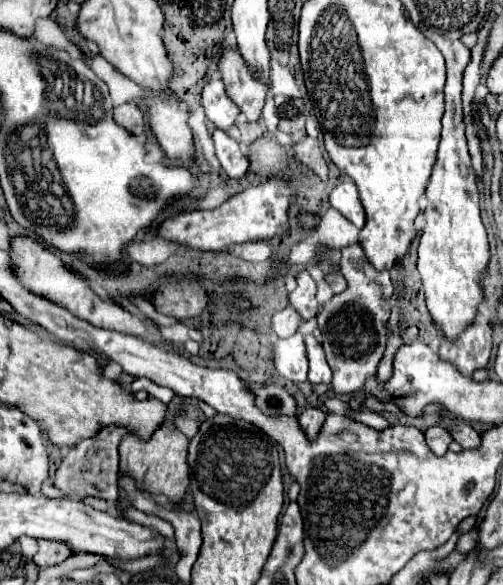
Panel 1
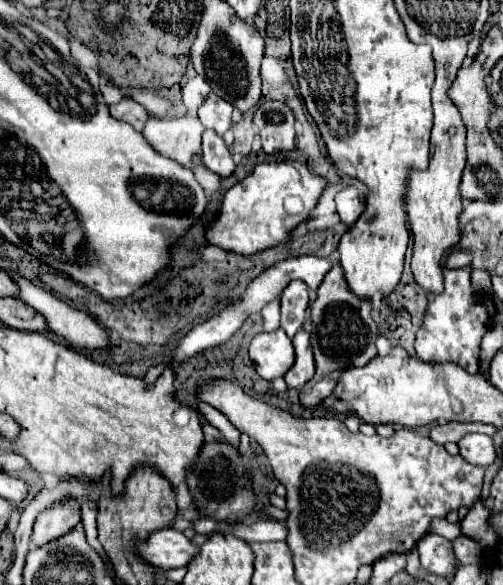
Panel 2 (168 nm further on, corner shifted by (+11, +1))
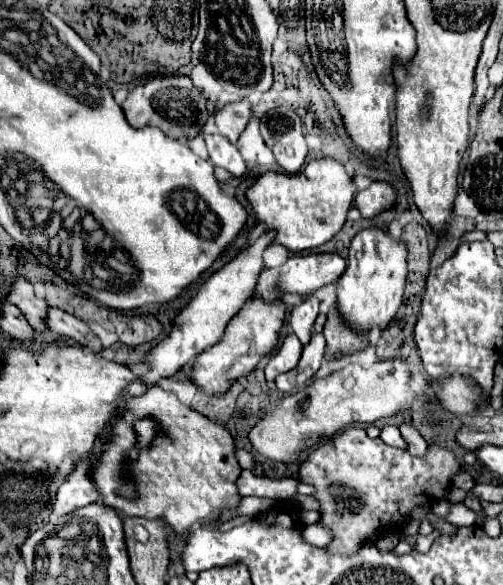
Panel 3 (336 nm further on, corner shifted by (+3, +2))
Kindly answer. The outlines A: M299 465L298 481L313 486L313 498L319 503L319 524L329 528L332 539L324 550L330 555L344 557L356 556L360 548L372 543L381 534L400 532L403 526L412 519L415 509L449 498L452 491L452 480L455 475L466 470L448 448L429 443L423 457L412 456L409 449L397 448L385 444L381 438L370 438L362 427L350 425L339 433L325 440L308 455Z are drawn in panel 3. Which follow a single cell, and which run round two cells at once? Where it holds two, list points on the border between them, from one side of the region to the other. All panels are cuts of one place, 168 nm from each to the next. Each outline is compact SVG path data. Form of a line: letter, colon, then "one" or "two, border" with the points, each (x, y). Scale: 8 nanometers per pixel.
A: one

